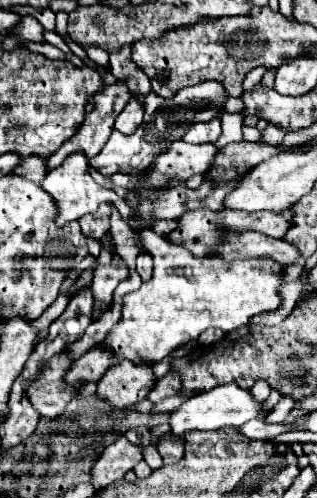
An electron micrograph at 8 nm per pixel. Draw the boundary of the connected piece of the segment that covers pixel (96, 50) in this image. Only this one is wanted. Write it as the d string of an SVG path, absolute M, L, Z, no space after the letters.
M88 47L85 49L88 58L101 66L109 65L109 54L100 47Z

